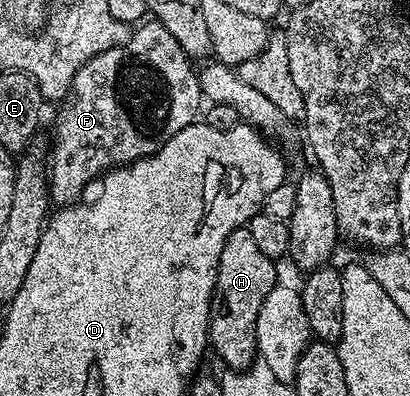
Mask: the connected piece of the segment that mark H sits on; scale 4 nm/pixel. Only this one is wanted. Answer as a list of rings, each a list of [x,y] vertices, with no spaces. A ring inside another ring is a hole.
[[[247,228],[230,232],[222,244],[222,256],[216,269],[216,291],[212,294],[212,317],[208,319],[211,349],[225,362],[229,371],[246,370],[257,361],[256,321],[262,300],[278,284],[277,263],[266,256],[251,238]]]

